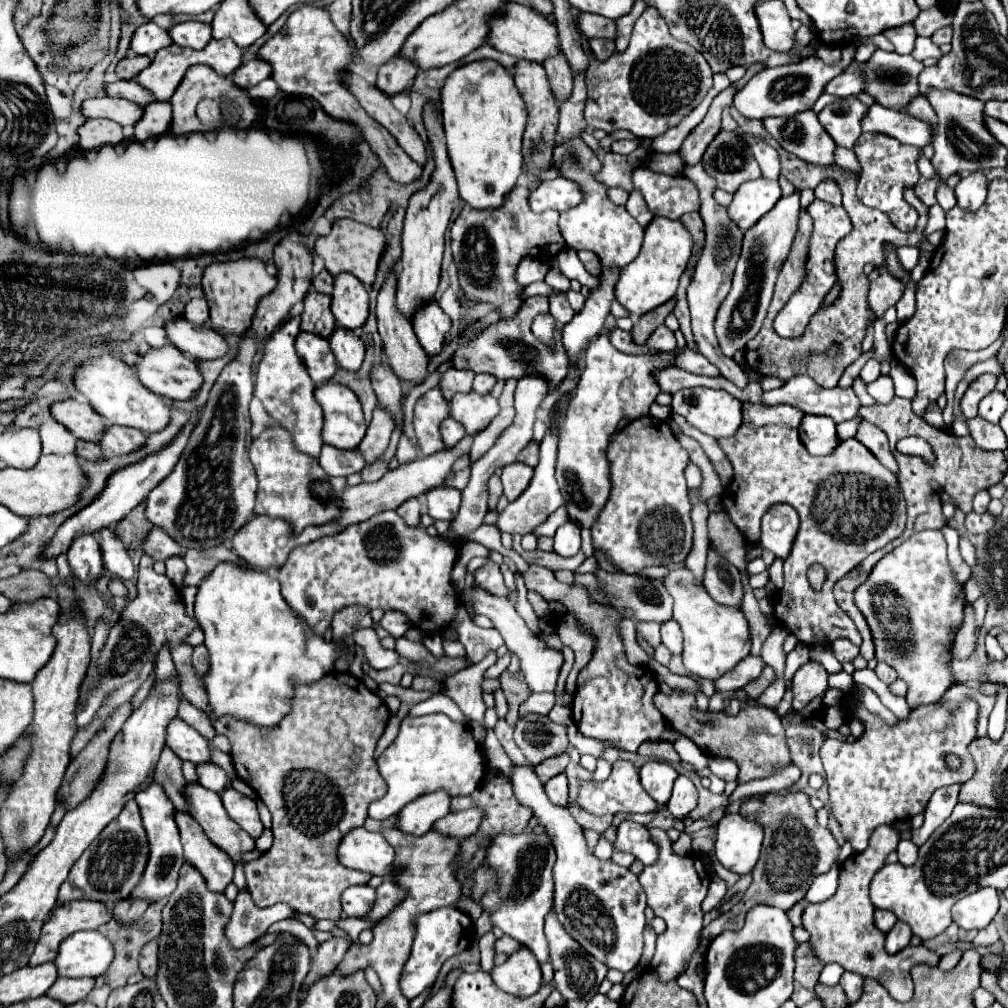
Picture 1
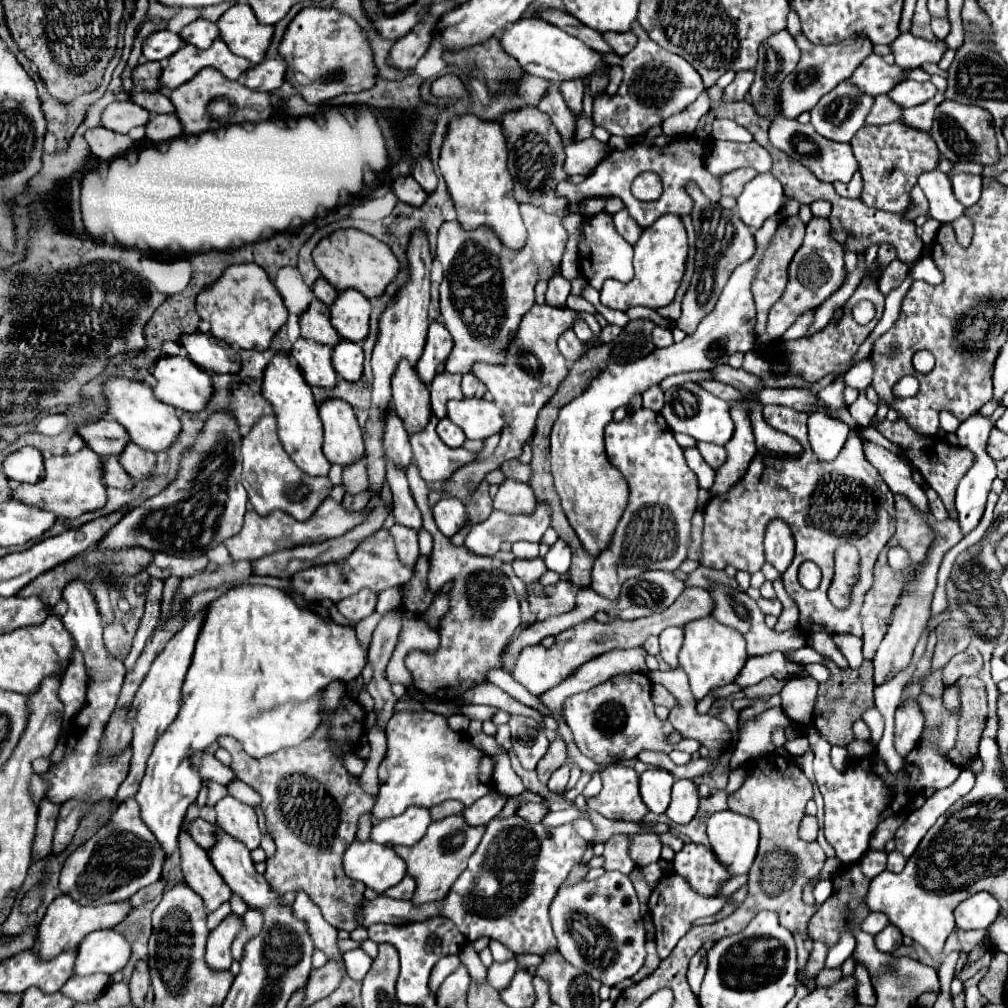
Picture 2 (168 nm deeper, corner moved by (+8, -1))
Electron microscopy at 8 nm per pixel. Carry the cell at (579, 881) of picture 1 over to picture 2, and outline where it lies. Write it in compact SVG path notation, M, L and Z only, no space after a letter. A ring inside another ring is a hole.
M606 872L590 882L562 882L550 904L550 920L558 938L558 952L602 984L614 986L634 976L644 964L646 932L636 890L626 874Z

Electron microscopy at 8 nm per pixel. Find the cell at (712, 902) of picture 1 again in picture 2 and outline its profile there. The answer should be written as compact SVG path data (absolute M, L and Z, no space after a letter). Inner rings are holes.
M734 876L734 878L728 878L726 882L722 882L722 886L720 886L720 894L718 896L730 896L730 894L734 894L742 884L746 884L746 876Z

